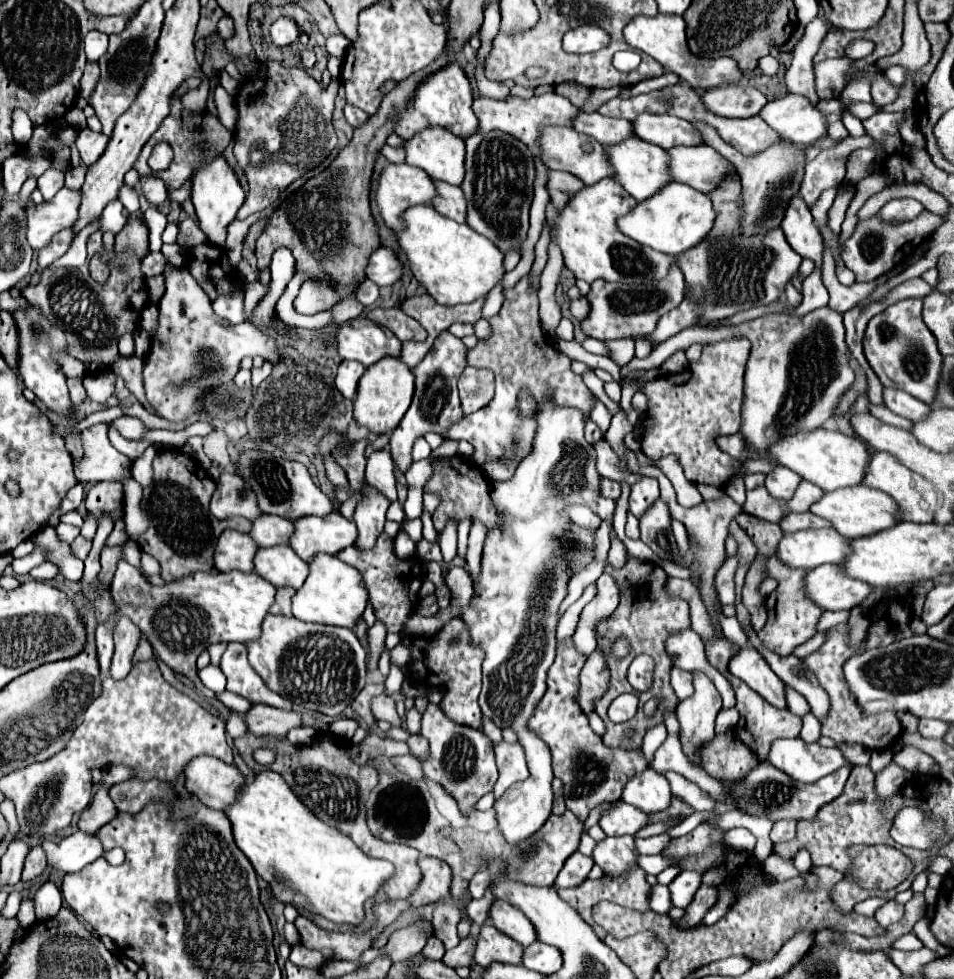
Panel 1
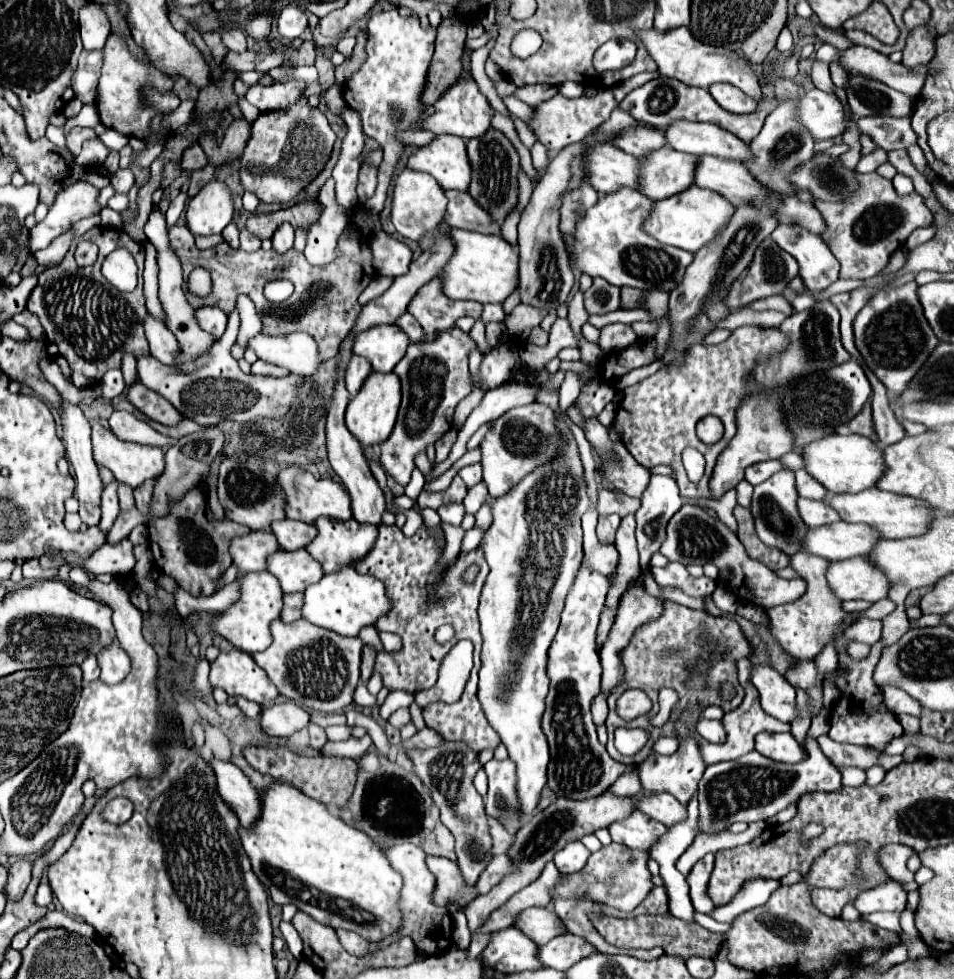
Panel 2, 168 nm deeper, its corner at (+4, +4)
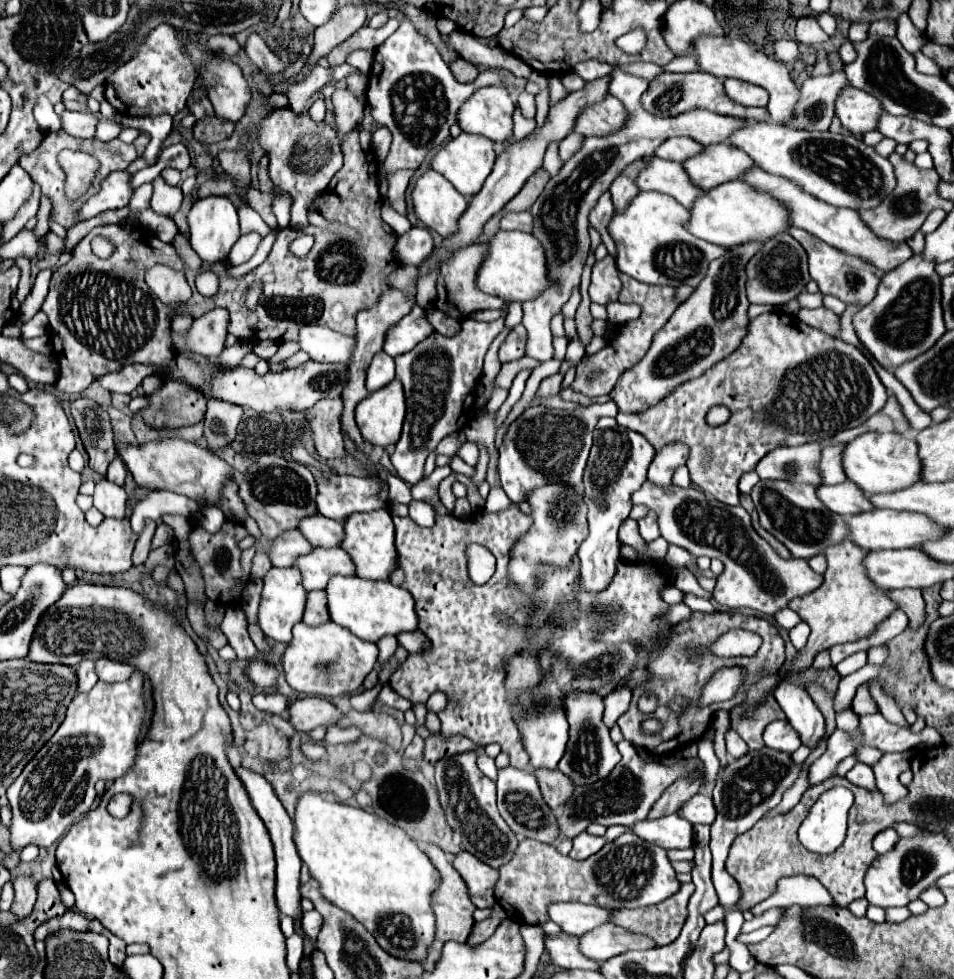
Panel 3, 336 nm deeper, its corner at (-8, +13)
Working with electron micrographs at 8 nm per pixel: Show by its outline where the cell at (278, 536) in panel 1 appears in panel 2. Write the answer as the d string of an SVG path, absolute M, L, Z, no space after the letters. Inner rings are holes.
M281 519L271 523L271 531L277 537L277 543L285 551L295 551L305 547L315 537L315 527L295 519Z

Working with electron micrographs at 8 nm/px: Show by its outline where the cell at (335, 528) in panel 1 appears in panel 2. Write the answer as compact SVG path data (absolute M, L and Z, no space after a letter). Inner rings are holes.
M319 517L319 519L315 519L313 525L317 529L317 535L305 547L305 551L311 553L311 557L315 557L321 563L325 573L333 573L343 565L353 565L355 559L363 557L363 553L367 555L367 551L373 547L375 537L377 537L377 527L375 525L361 525L353 519L337 521L337 519L329 519L329 517Z

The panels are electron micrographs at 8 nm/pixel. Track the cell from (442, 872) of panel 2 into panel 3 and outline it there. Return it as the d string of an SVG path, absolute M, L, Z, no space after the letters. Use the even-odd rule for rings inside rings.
M469 852L457 854L453 866L469 886L471 902L477 908L489 908L491 904L495 904L493 888L495 888L495 882L499 880L499 872L495 868L483 864Z

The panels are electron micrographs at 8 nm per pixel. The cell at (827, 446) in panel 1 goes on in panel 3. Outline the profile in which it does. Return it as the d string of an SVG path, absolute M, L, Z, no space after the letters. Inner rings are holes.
M867 432L855 440L851 440L843 452L843 466L849 480L853 480L867 496L875 492L897 492L899 488L909 488L921 480L921 466L915 440L889 432Z

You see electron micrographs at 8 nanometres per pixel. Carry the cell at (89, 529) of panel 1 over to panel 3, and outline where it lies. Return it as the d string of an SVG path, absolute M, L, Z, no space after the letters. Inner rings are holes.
M107 478L97 482L95 494L93 494L95 502L93 506L105 516L105 518L125 518L127 512L127 494L121 486L109 482Z

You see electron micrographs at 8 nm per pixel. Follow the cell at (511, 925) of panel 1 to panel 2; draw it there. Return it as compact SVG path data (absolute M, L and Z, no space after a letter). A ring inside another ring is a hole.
M529 907L523 909L515 923L517 929L521 929L527 937L531 937L531 941L535 941L535 945L545 945L549 939L553 939L555 935L561 935L561 919L545 907Z

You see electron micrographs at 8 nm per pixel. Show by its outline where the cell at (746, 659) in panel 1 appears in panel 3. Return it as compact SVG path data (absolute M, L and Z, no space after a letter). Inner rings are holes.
M781 680L773 696L783 708L789 724L795 728L795 732L799 732L801 742L815 750L819 740L825 736L825 720L811 696L789 680Z

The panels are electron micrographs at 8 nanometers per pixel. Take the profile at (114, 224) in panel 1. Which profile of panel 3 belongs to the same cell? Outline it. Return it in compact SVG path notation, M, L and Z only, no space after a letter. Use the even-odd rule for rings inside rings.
M149 166L149 168L145 168L145 170L139 170L137 174L133 174L133 188L139 188L141 184L145 184L145 182L151 182L155 176L159 176L159 172L161 170L157 170L155 166Z

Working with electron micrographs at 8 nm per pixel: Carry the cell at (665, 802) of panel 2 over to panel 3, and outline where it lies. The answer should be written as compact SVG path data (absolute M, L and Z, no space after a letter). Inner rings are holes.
M695 794L679 812L679 816L687 818L691 824L713 824L715 822L715 806L713 798L707 794Z

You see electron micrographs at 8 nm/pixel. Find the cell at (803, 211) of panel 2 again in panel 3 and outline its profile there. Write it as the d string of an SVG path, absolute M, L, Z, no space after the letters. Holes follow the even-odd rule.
M753 168L751 172L747 172L741 180L745 180L747 184L771 192L777 200L781 200L789 210L791 210L791 224L797 228L807 230L809 234L817 236L819 240L827 242L829 246L835 246L851 256L859 256L863 260L867 260L869 264L873 264L875 268L889 272L893 268L897 268L899 264L903 264L905 260L911 258L911 248L903 242L903 244L891 244L889 240L883 240L879 236L875 236L875 232L871 232L871 228L867 228L867 224L863 224L859 212L855 210L847 210L847 208L835 208L831 204L825 204L821 200L817 200L815 196L809 196L807 192L803 192L799 186L795 186L793 182L781 178L781 176L773 176L763 172L761 168Z

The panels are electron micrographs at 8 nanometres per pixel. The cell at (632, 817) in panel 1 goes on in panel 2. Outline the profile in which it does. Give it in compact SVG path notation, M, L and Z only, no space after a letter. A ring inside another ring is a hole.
M633 811L627 819L609 825L609 833L615 843L623 843L631 849L645 849L645 851L649 851L651 843L665 831L667 831L665 825L651 821L651 817L647 817L641 811Z

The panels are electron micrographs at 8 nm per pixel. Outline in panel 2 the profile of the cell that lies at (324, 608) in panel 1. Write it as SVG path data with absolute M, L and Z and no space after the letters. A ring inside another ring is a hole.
M347 565L335 573L325 573L323 579L309 585L303 595L305 595L303 609L301 609L303 619L307 619L309 623L317 627L323 627L347 637L359 635L361 627L373 625L377 617L387 613L387 609L391 607L385 595L385 587L379 579L371 575L361 575Z

